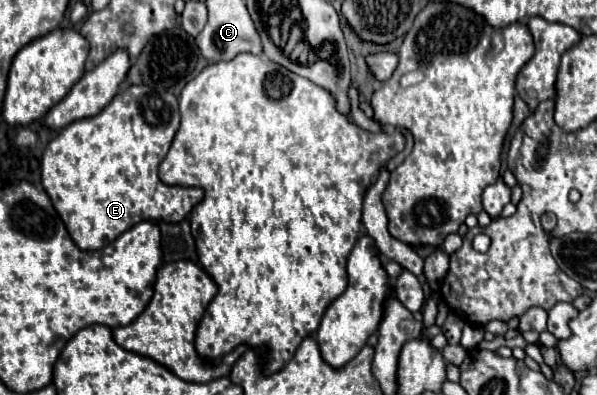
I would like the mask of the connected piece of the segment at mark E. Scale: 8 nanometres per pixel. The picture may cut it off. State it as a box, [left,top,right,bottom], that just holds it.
[41,85,203,251]

